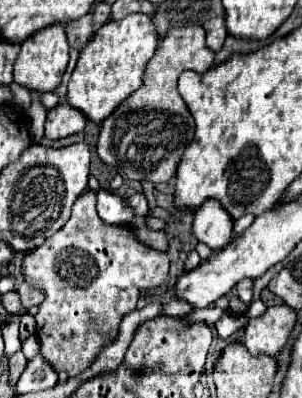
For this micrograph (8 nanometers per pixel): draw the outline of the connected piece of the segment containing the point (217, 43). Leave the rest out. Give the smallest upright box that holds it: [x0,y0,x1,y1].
[203,17,227,51]

